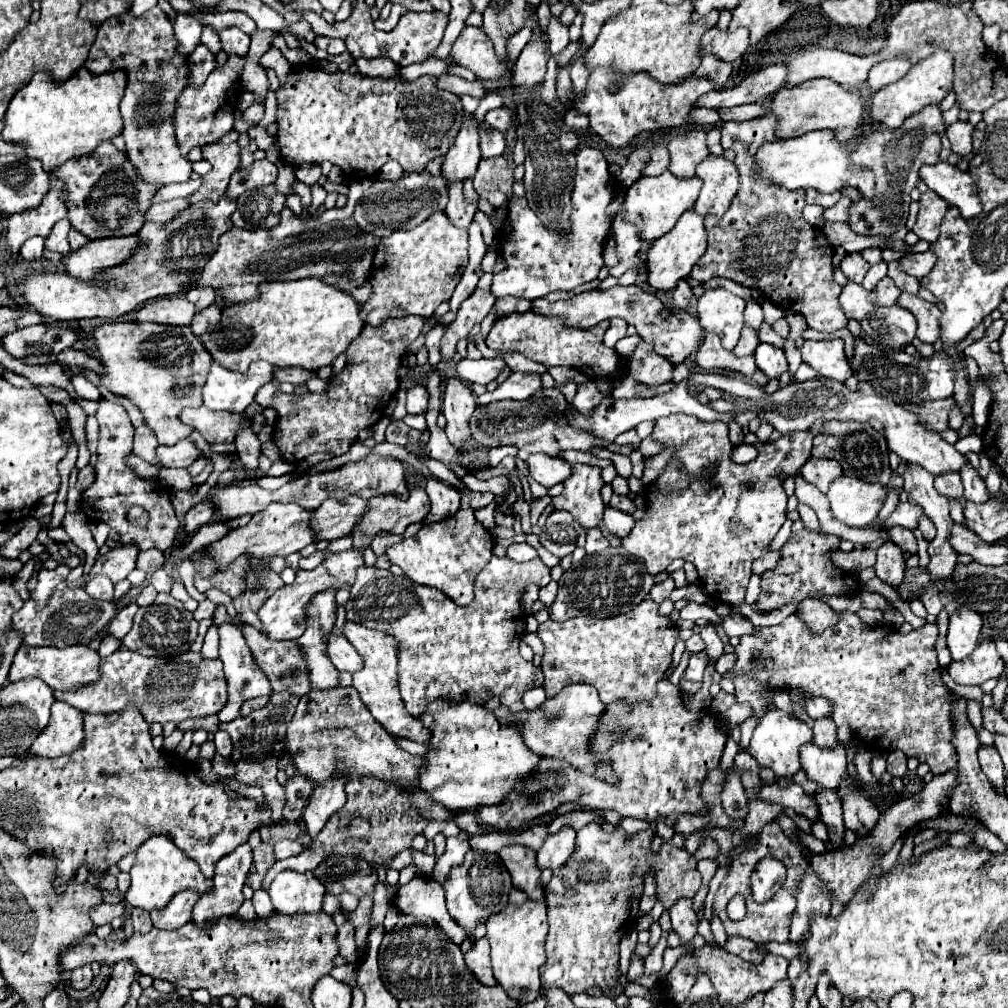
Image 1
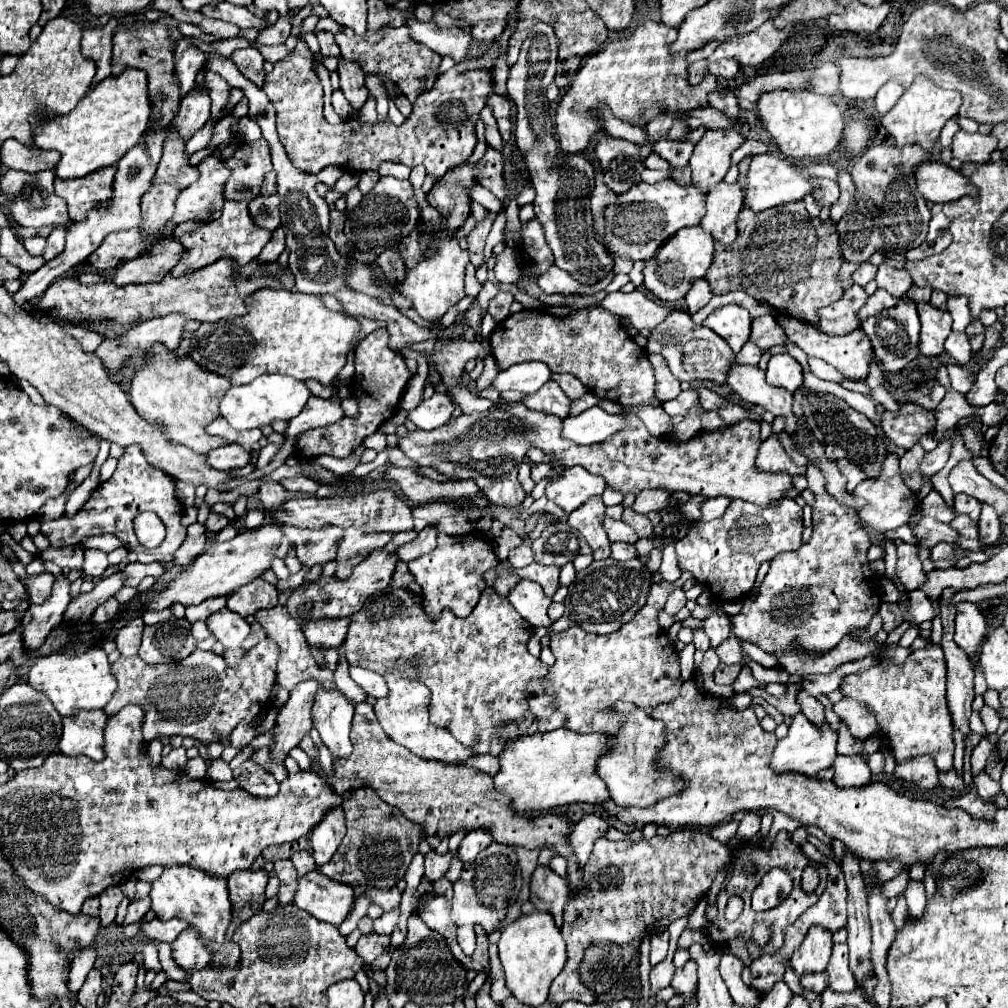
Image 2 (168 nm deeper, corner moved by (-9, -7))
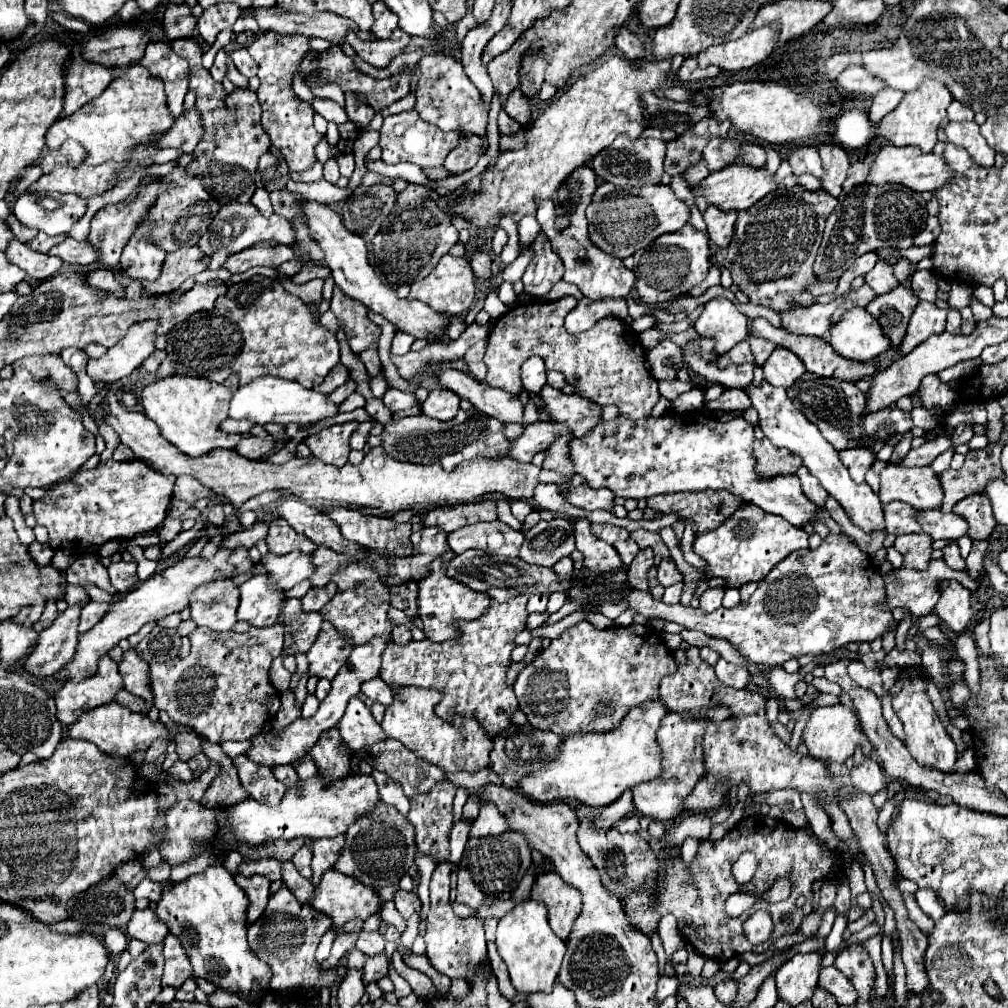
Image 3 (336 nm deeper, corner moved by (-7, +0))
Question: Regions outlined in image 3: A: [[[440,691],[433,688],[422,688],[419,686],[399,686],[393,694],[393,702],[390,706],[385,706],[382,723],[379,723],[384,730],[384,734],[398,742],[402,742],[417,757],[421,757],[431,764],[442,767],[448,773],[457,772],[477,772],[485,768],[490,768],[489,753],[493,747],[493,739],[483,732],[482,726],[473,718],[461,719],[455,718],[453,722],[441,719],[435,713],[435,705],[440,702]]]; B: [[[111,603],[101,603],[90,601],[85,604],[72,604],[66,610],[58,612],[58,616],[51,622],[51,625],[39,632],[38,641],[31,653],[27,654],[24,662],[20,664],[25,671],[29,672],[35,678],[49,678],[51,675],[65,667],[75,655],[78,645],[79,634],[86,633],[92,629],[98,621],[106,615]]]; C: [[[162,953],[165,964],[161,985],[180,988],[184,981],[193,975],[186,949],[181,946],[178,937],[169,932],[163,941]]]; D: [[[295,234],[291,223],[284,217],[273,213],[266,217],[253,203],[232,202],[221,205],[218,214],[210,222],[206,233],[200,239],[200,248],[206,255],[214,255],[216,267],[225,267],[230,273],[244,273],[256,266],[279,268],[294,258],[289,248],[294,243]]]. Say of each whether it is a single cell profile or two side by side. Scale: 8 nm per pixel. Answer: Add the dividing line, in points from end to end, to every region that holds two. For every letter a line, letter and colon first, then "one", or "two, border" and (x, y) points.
A: one
B: two, border (83, 604), (77, 627), (79, 633)
C: one
D: two, border (288, 246), (274, 241), (254, 243), (232, 254), (223, 263), (223, 266)

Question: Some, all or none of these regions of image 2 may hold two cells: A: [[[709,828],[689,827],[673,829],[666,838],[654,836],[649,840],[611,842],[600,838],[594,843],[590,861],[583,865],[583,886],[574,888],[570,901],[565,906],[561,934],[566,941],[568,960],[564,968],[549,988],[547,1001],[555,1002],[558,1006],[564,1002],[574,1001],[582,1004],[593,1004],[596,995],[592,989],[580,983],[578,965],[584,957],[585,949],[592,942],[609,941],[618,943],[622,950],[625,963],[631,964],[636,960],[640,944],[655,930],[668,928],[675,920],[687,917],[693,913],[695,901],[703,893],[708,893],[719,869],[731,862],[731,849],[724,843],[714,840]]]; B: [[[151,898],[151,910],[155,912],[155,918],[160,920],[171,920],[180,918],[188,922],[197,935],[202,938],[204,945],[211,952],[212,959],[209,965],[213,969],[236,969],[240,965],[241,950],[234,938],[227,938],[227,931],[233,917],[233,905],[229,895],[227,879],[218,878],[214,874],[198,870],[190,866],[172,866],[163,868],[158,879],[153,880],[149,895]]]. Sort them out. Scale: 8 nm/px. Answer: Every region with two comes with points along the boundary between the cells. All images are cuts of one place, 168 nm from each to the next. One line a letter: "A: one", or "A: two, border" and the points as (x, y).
A: one
B: one

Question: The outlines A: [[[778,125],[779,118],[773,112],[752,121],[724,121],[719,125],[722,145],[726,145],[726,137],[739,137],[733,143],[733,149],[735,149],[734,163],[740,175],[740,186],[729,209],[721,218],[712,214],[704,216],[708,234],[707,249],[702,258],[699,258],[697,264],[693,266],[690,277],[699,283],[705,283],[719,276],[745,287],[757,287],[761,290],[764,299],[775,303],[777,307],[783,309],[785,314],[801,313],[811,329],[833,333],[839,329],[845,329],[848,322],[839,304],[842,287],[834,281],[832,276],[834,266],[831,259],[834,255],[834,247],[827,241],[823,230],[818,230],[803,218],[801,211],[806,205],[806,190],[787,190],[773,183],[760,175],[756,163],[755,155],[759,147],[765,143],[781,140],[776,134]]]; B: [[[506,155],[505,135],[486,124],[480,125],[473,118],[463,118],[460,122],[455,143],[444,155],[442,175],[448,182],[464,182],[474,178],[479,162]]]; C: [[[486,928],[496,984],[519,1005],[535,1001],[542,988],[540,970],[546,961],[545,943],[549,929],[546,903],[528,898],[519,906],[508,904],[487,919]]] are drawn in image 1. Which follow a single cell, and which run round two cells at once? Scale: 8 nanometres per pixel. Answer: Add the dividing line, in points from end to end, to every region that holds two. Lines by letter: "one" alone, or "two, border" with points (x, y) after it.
A: one
B: two, border (481, 125), (479, 130), (479, 147), (482, 158)
C: one

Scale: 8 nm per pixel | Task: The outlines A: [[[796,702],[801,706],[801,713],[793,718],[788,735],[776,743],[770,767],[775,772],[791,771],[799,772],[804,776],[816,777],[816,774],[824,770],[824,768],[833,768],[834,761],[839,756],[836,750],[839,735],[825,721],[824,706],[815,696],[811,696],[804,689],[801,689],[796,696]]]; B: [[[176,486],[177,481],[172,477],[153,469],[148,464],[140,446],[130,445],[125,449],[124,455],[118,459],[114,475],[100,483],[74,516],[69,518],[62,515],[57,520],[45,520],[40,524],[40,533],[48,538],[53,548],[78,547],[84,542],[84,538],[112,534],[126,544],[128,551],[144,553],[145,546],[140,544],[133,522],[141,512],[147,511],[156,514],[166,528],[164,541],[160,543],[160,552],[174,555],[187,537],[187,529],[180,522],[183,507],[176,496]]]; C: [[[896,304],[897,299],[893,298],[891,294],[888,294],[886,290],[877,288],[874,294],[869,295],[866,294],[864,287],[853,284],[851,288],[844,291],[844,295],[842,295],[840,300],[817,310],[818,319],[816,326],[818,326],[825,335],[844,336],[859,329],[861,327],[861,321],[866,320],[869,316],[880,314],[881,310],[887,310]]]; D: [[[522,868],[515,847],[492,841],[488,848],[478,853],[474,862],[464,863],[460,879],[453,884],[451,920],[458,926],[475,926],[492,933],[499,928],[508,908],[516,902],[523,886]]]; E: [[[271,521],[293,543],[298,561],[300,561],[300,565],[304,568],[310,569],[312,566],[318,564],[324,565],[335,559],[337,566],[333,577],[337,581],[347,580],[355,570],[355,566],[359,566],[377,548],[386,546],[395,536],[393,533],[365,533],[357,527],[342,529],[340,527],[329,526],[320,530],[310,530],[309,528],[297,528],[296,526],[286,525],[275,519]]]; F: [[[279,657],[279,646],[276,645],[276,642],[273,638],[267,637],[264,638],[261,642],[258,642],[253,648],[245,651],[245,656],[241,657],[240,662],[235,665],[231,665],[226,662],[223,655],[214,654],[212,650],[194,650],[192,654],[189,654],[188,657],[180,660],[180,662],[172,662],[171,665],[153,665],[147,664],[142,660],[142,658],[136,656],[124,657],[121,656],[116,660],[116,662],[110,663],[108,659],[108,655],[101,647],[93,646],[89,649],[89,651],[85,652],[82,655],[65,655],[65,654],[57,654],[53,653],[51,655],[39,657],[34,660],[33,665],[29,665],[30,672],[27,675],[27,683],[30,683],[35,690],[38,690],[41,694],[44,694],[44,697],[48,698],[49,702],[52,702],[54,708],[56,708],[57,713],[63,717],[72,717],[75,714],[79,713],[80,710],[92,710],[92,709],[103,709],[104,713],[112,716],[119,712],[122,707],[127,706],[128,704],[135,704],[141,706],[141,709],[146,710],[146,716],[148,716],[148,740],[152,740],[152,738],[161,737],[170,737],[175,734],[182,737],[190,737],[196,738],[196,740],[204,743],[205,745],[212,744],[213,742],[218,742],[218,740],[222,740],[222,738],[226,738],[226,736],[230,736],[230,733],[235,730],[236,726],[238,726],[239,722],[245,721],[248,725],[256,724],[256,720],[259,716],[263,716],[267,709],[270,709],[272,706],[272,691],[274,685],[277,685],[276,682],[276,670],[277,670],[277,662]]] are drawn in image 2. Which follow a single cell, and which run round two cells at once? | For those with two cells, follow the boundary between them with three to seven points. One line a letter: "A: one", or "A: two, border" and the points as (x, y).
A: two, border (801, 713), (816, 724), (821, 724), (825, 721)
B: one
C: two, border (869, 295), (856, 312), (856, 317), (860, 321)
D: one
E: two, border (343, 529), (336, 547), (335, 559)
F: two, border (111, 663), (110, 670), (115, 677), (116, 688), (107, 704), (102, 708)

